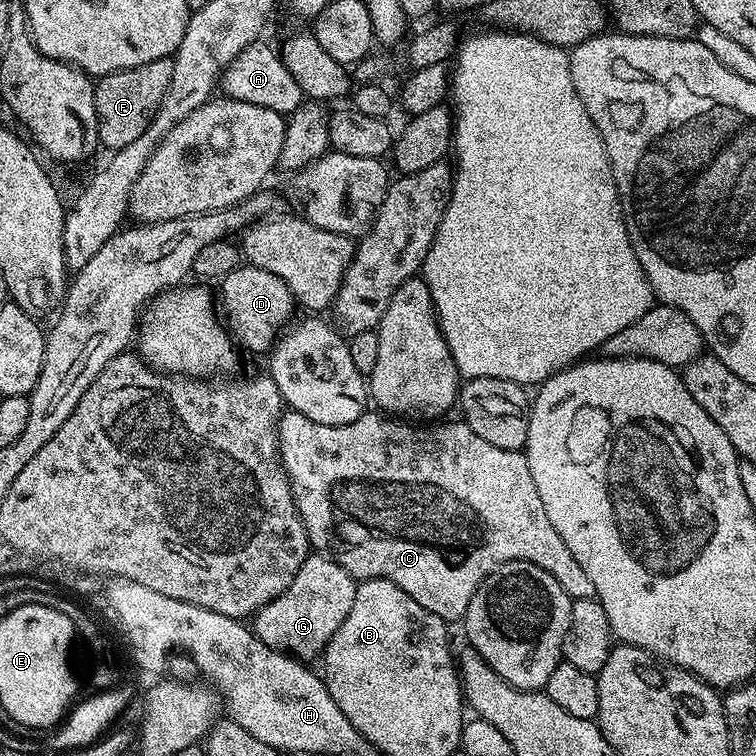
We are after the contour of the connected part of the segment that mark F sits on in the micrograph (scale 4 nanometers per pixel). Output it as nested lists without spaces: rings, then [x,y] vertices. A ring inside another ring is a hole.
[[[166,59],[146,62],[146,66],[134,66],[130,70],[99,77],[95,86],[100,144],[108,147],[108,150],[115,150],[122,146],[130,146],[134,138],[142,138],[142,134],[156,117],[158,106],[162,106],[166,86],[170,86],[173,74],[171,59]]]

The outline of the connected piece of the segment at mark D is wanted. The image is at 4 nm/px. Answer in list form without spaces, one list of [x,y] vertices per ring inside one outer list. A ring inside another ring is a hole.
[[[250,263],[226,274],[219,281],[218,288],[218,304],[229,333],[241,349],[249,348],[252,352],[267,353],[276,343],[277,337],[289,327],[293,319],[292,311],[298,308],[292,292],[286,282],[278,278],[278,274],[270,274],[270,270],[256,268]]]

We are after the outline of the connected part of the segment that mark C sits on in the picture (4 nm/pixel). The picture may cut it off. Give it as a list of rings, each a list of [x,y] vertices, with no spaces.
[[[288,410],[281,415],[278,425],[278,439],[280,441],[280,463],[284,465],[284,473],[288,475],[288,485],[292,487],[292,497],[294,506],[298,510],[301,520],[304,522],[304,529],[308,535],[309,545],[321,553],[327,554],[333,560],[337,560],[353,580],[389,580],[398,585],[418,606],[426,606],[430,614],[438,614],[446,622],[463,621],[466,610],[470,606],[470,598],[474,598],[474,590],[484,581],[488,575],[498,566],[502,566],[507,560],[525,560],[534,562],[542,566],[566,590],[566,594],[573,600],[581,600],[593,595],[592,583],[586,575],[586,570],[578,566],[578,561],[574,559],[574,554],[566,550],[566,542],[550,526],[550,518],[546,518],[546,506],[542,506],[542,498],[538,498],[538,486],[534,486],[534,477],[530,474],[528,457],[523,451],[514,449],[503,449],[494,446],[491,442],[486,442],[480,438],[465,422],[458,424],[442,424],[436,422],[431,425],[432,429],[427,432],[424,428],[412,422],[401,422],[396,418],[389,418],[376,410],[365,411],[354,422],[346,426],[322,426],[318,422],[310,422],[302,414]]]

